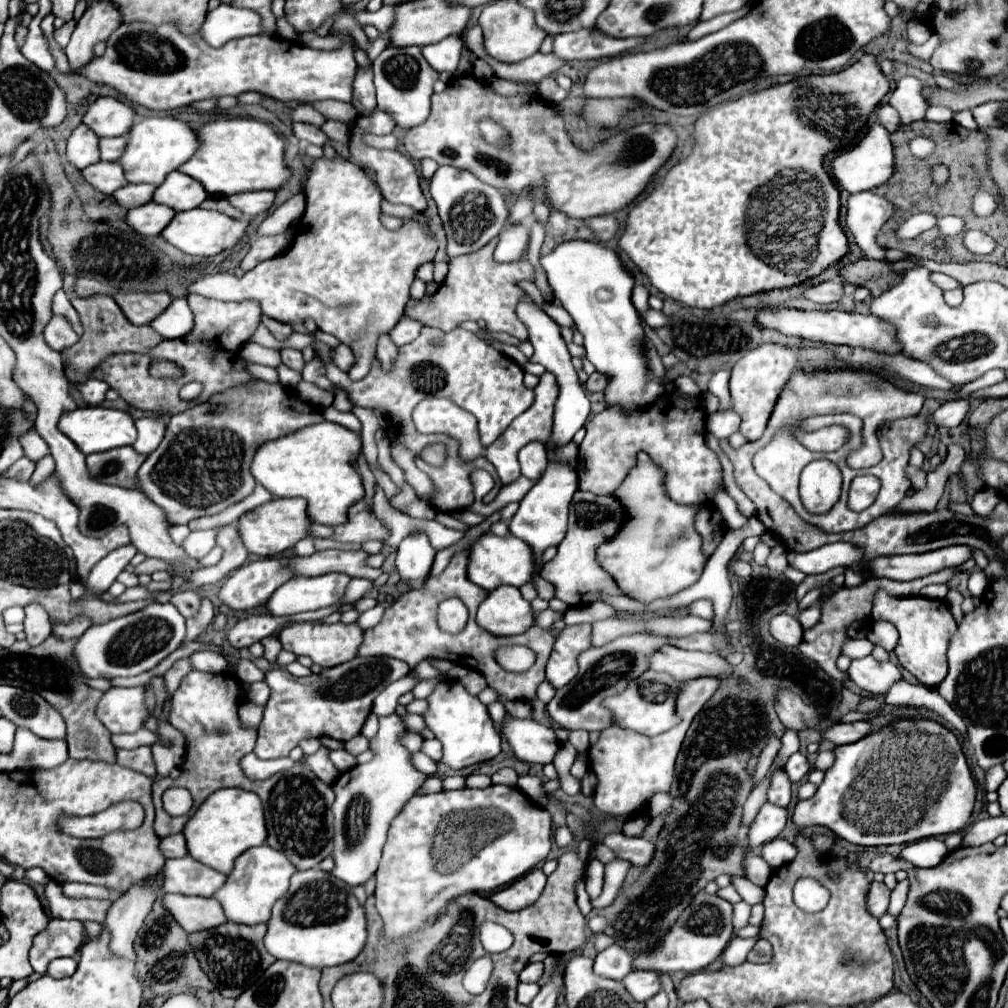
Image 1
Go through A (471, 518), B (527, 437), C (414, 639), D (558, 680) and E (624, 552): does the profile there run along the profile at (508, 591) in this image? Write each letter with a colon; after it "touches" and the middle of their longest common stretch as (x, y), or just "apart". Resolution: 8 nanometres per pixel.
A: apart
B: apart
C: touches (492, 632)
D: apart
E: apart

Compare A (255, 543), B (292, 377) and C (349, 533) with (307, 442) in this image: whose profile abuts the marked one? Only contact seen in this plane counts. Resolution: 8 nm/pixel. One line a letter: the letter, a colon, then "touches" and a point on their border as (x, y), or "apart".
A: touches (301, 498)
B: apart
C: touches (348, 513)

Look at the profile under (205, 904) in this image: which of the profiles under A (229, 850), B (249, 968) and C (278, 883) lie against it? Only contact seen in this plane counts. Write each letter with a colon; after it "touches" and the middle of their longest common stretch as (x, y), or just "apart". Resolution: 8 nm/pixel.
A: apart
B: touches (209, 928)
C: touches (222, 907)

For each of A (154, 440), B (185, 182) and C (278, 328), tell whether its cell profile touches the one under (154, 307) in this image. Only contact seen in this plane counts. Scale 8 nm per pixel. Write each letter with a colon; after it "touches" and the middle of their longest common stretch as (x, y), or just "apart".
A: apart
B: apart
C: apart

